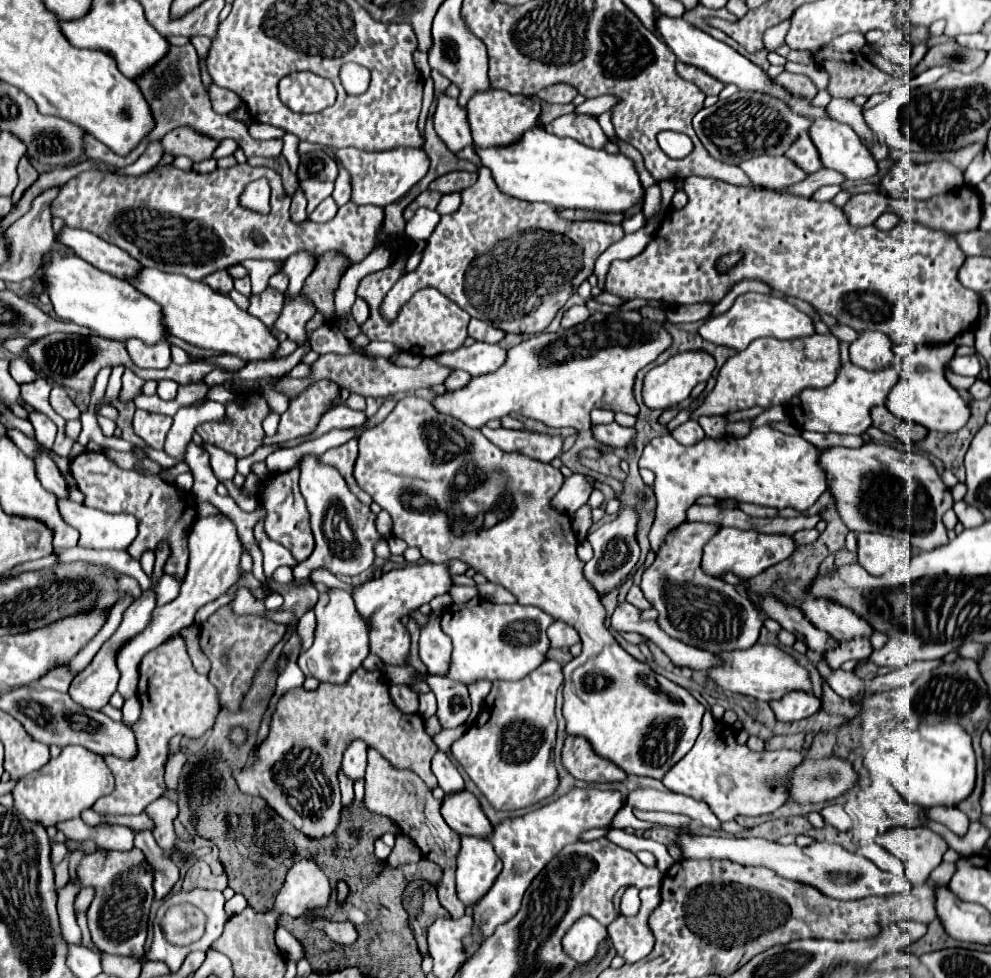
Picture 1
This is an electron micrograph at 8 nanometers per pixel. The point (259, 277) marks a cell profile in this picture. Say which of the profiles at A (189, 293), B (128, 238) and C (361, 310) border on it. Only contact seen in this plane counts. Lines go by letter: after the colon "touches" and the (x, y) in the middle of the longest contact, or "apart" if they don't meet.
A: apart
B: touches (262, 258)
C: apart

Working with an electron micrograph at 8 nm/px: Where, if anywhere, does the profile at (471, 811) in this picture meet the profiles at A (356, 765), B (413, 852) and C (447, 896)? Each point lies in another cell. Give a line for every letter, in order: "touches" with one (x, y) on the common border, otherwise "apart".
A: apart
B: apart
C: touches (447, 823)

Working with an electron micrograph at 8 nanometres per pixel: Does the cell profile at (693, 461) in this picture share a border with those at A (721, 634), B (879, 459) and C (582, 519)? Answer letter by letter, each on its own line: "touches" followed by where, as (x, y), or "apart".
A: touches (665, 534)
B: touches (822, 469)
C: apart

